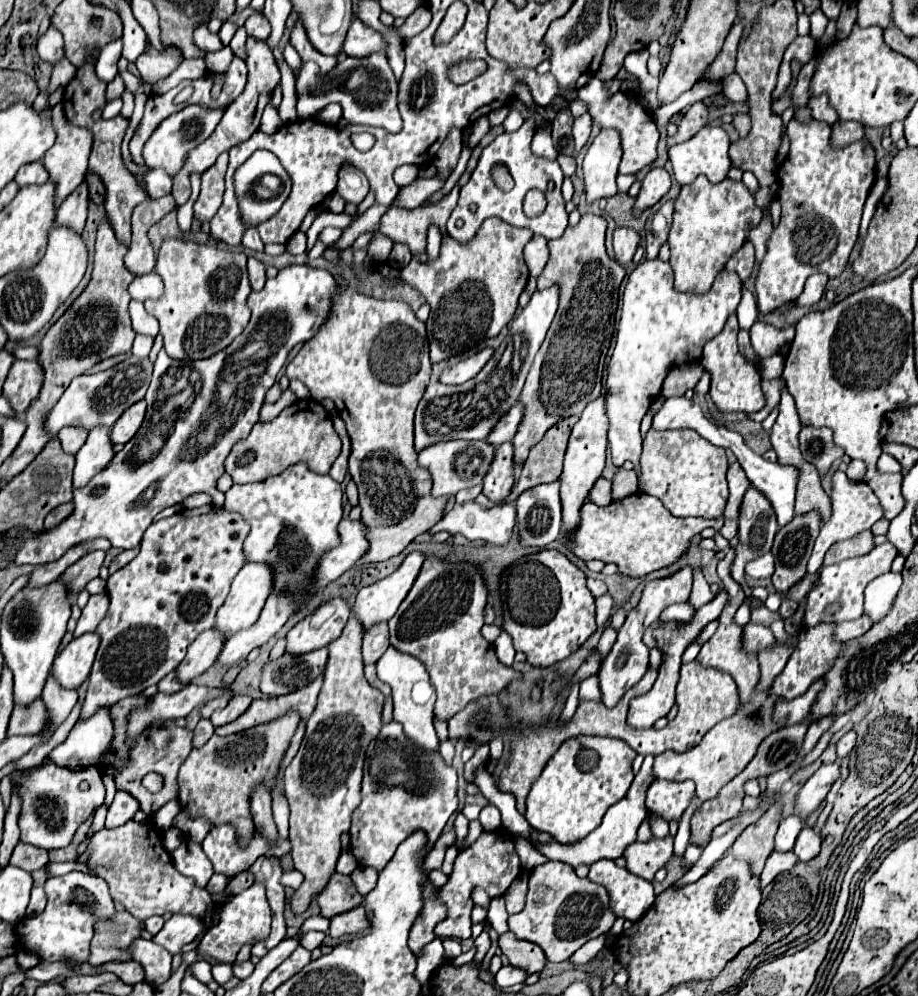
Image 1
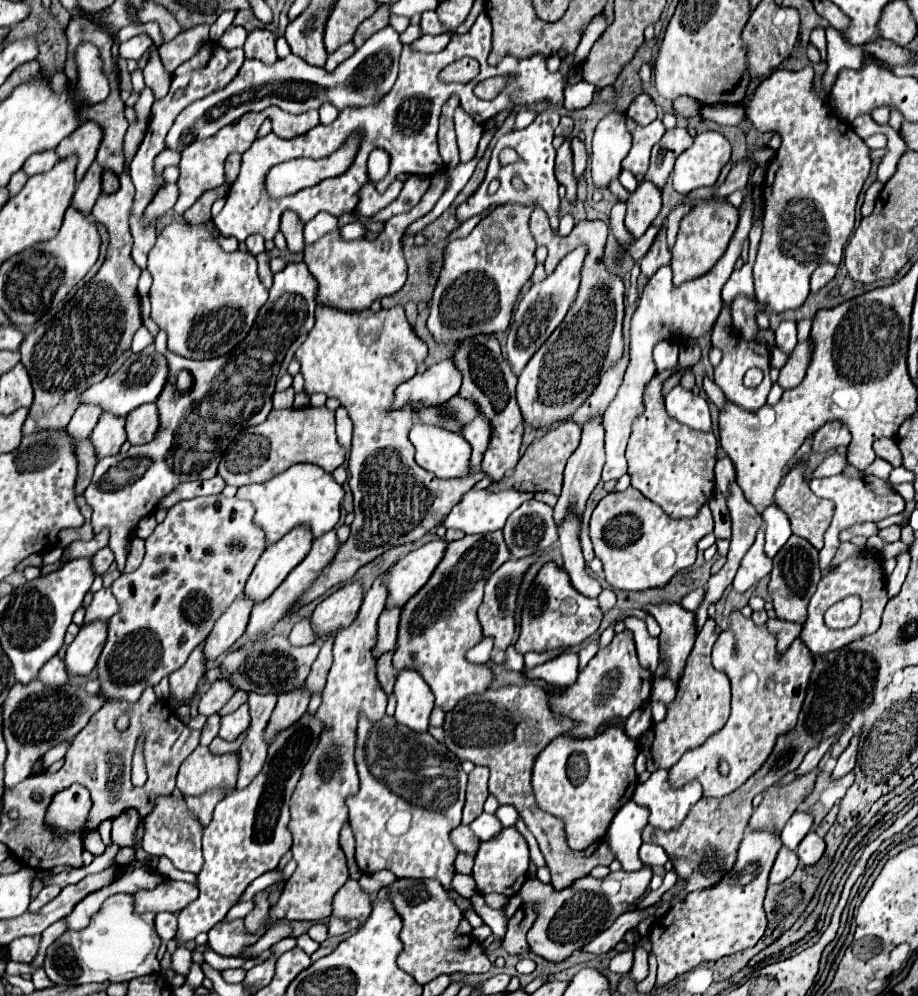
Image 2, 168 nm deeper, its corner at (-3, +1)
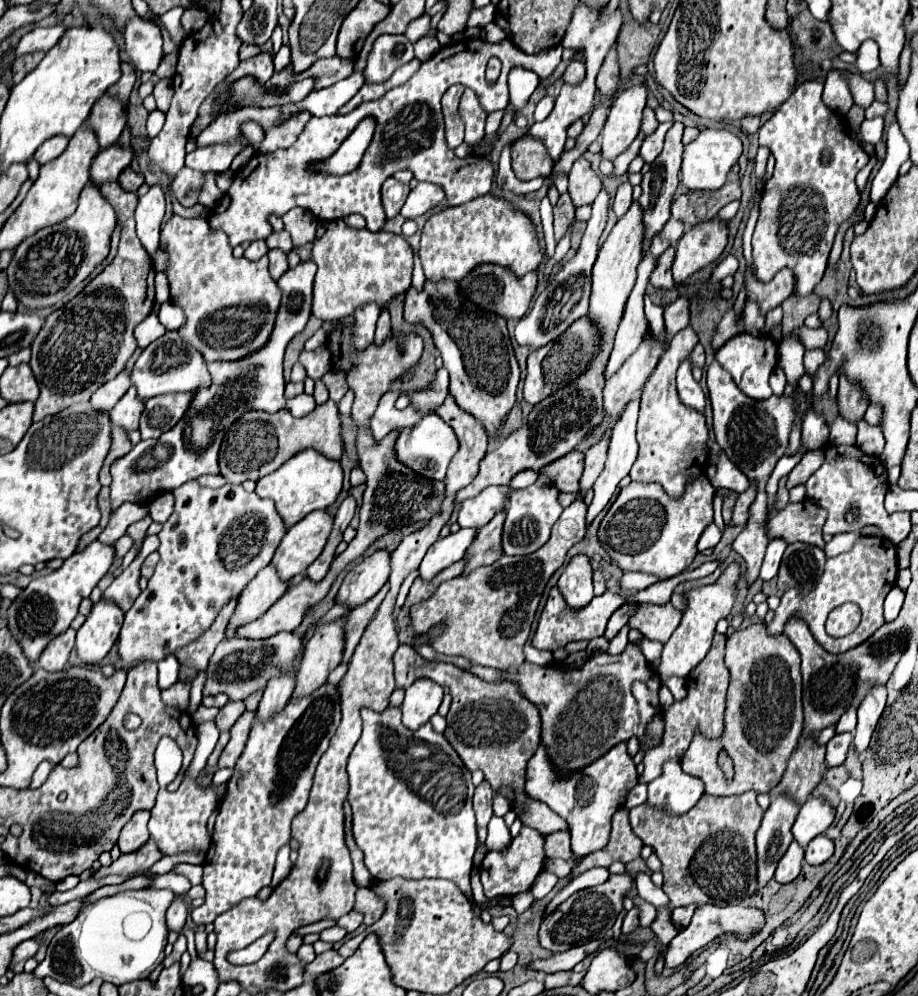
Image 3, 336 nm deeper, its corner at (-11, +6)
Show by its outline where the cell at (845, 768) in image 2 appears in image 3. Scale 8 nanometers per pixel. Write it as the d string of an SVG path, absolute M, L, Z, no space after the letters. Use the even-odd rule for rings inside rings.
M884 686L872 688L868 692L868 696L862 700L862 704L858 708L858 726L856 726L856 734L854 734L856 754L862 754L868 748L868 742L882 716L884 706L886 706L886 688Z

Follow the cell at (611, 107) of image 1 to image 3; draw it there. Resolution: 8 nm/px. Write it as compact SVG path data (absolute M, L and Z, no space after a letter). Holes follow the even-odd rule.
M662 122L652 134L648 134L640 146L640 152L638 156L644 160L644 162L654 162L654 158L662 152L662 142L664 142L664 136L668 132L668 128L672 126L672 122Z

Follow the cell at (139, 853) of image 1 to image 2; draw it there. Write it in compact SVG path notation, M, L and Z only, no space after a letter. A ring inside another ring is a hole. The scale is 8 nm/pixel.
M168 881L152 891L138 891L134 895L134 901L136 901L136 913L146 913L146 911L178 913L188 903L196 901L196 897L198 897L196 885L182 881Z

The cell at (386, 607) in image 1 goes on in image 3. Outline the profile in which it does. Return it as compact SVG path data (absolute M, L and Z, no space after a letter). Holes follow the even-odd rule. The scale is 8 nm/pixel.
M460 528L456 534L450 534L446 538L438 538L426 552L424 560L420 562L418 574L422 580L432 580L432 576L440 574L440 570L448 568L452 562L462 560L466 548L474 540L476 530L474 528Z

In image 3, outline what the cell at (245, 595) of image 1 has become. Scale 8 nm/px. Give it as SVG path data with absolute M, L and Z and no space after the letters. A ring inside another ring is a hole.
M314 510L288 528L270 562L280 574L280 580L286 582L298 572L304 572L320 556L332 530L332 520L334 516L328 510Z

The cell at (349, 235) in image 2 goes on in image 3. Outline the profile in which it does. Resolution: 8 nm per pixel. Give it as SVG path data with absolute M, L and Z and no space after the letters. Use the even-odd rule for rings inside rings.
M420 182L420 184L408 194L408 200L406 200L406 204L402 206L400 214L402 214L404 218L422 216L422 214L428 212L430 208L438 206L444 198L446 198L446 196L444 196L444 190L438 188L438 184Z

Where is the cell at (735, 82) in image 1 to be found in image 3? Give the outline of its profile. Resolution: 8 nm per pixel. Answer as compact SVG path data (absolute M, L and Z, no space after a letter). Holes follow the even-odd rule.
M804 80L792 96L766 120L758 134L760 146L768 146L776 158L774 174L766 182L760 216L752 236L752 260L756 266L756 278L760 282L770 282L776 272L782 268L790 268L794 272L794 296L808 296L822 280L828 256L834 244L834 238L840 226L852 216L856 206L860 204L860 192L856 186L856 174L870 162L870 156L860 146L860 142L850 134L846 118L838 112L832 112L822 102L822 80ZM822 152L830 154L828 162L822 162Z

